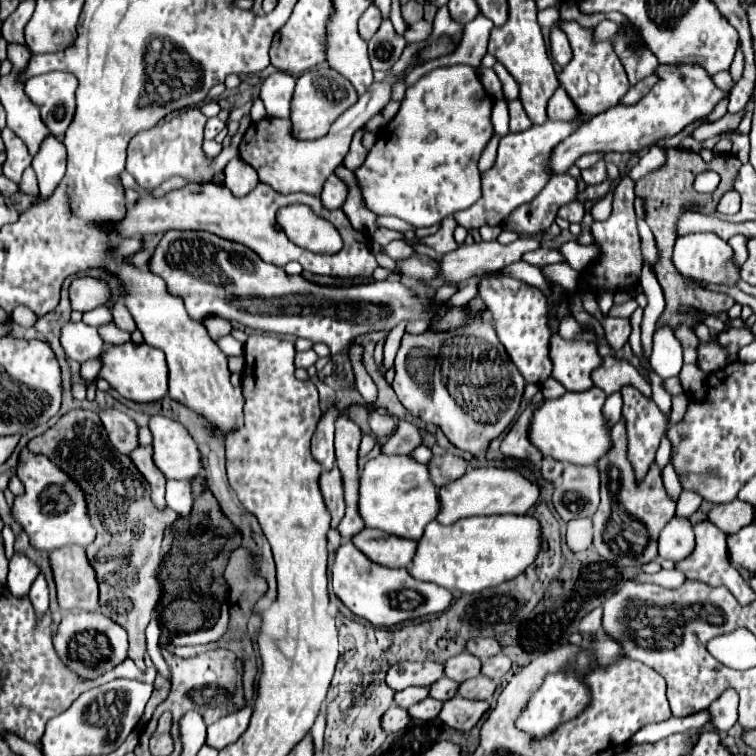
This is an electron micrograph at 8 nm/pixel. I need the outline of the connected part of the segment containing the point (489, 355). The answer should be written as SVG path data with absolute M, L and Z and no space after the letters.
M488 317L476 319L474 323L454 333L422 333L422 335L404 333L394 363L396 377L392 381L392 389L398 395L400 403L414 417L420 417L424 423L438 425L454 447L474 457L488 451L490 441L496 439L512 423L526 387L524 377L520 375L520 371L516 371L512 359L508 359L508 353L504 345L498 341L494 325Z

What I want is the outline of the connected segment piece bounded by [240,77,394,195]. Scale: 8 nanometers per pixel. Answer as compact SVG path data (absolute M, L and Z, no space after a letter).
M386 77L382 83L374 83L348 111L344 111L330 127L328 135L314 139L314 141L298 141L290 135L290 121L288 119L262 119L252 123L240 143L240 157L250 163L260 183L268 183L274 191L282 195L288 193L310 193L320 195L324 181L334 173L334 169L342 163L344 155L348 153L352 135L356 129L366 125L382 107L390 101L390 87L394 79Z

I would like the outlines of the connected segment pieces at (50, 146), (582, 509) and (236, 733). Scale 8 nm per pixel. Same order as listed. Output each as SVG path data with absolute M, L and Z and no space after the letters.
M52 133L44 139L44 143L40 145L40 151L34 155L32 167L38 175L38 183L40 183L40 197L48 197L56 183L60 183L60 179L64 177L66 171L66 151L64 151L64 143L58 141Z
M566 465L562 473L562 483L554 489L554 509L564 521L572 521L578 517L590 517L598 503L598 469L584 465Z
M244 707L232 715L220 717L216 723L208 727L206 743L214 749L224 749L226 745L234 743L246 731L250 715L252 715L252 707Z

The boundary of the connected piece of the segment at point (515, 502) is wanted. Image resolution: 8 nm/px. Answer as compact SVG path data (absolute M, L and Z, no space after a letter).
M496 467L470 469L460 479L440 487L440 515L436 515L436 521L442 525L450 525L462 517L474 515L524 515L536 503L538 495L538 485L524 479L518 471Z

